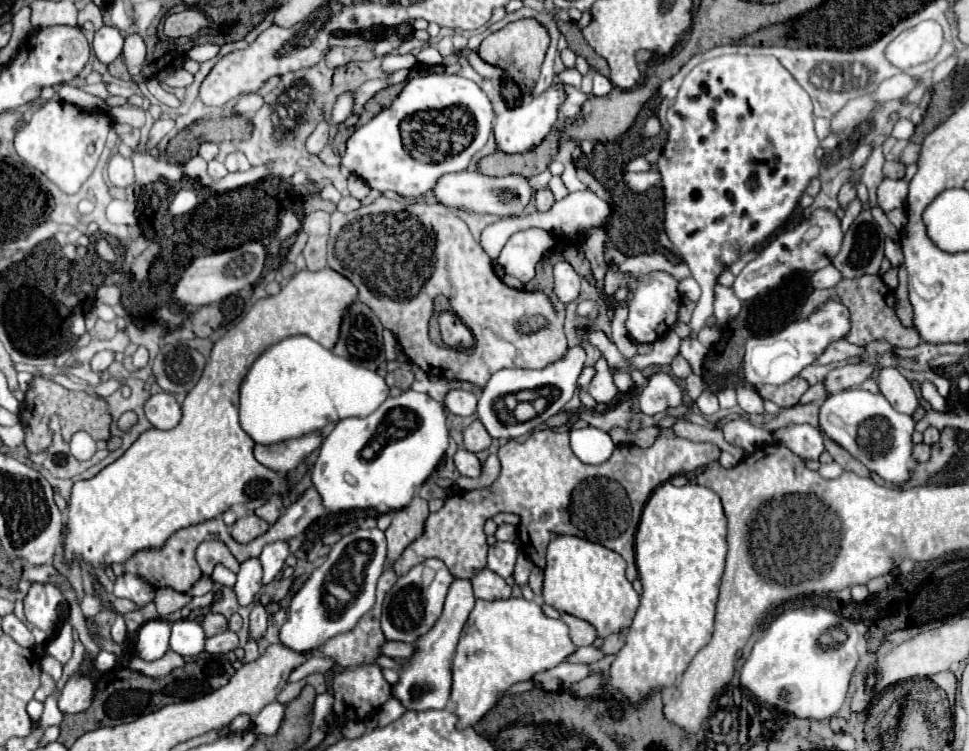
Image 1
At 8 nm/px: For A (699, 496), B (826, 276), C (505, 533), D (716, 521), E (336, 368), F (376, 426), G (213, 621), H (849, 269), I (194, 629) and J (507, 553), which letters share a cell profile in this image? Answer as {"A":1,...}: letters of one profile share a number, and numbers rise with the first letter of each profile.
{"A":1,"B":2,"C":3,"D":1,"E":4,"F":5,"G":6,"H":7,"I":8,"J":9}

